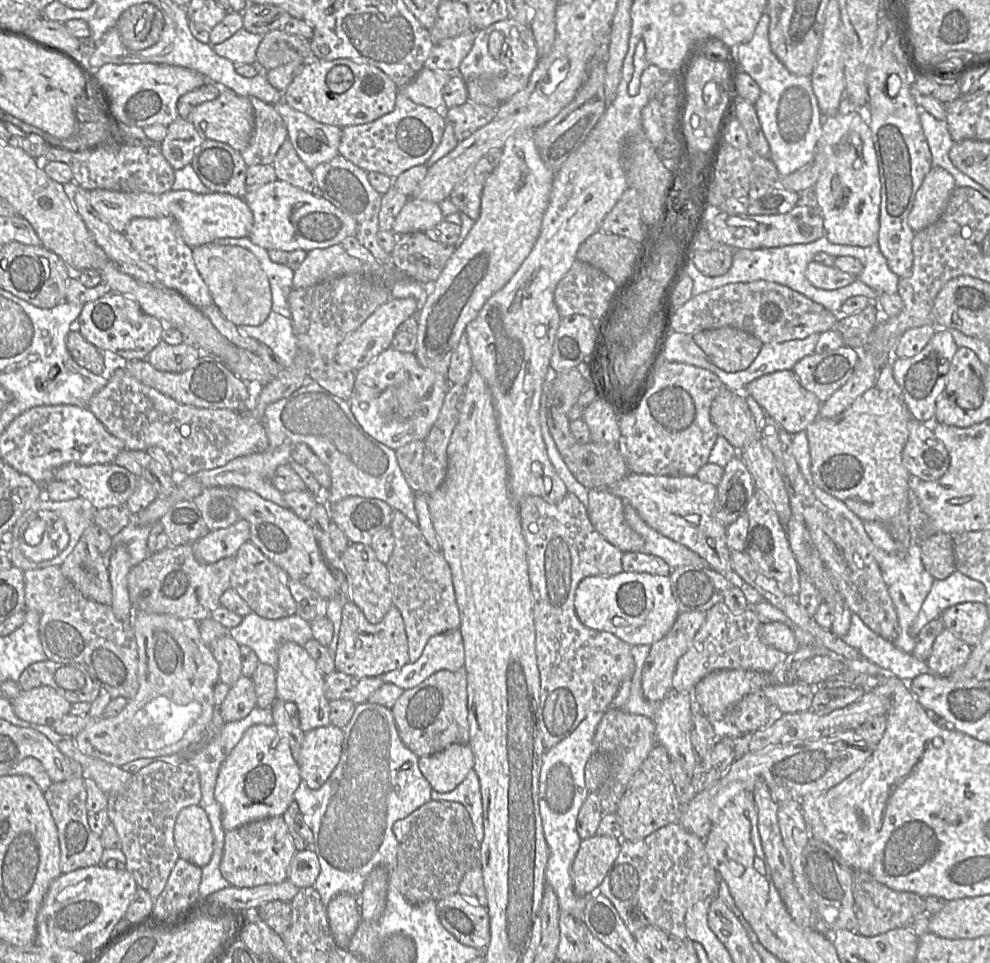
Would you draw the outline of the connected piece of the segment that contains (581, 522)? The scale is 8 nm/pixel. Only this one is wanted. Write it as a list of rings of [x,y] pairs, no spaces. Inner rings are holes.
[[[573,493],[567,495],[558,503],[552,504],[539,496],[530,496],[522,499],[518,503],[519,516],[523,529],[526,546],[527,546],[527,562],[528,573],[533,596],[533,618],[535,627],[535,652],[537,657],[537,665],[540,675],[540,705],[539,705],[539,721],[542,741],[546,750],[554,747],[559,742],[567,738],[577,726],[589,715],[595,712],[605,712],[610,708],[611,703],[617,695],[622,683],[631,678],[635,664],[631,654],[631,645],[622,641],[618,637],[607,633],[589,629],[585,627],[578,619],[575,612],[575,594],[581,580],[590,576],[613,576],[622,572],[622,556],[618,548],[605,540],[593,527],[587,512],[587,508]]]

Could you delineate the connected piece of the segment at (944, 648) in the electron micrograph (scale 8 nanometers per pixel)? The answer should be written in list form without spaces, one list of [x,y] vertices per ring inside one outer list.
[[[944,628],[936,637],[927,664],[936,675],[949,675],[968,660],[972,647]]]

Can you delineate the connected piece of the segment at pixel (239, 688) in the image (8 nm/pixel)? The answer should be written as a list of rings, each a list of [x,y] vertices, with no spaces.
[[[241,675],[230,687],[225,699],[219,706],[225,722],[244,719],[256,707],[256,693],[251,678]]]

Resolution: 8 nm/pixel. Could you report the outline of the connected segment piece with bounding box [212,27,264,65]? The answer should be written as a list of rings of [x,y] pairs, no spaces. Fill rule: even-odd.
[[[242,27],[229,39],[212,45],[212,48],[217,55],[230,60],[234,65],[257,65],[256,51],[263,36],[249,33]]]

